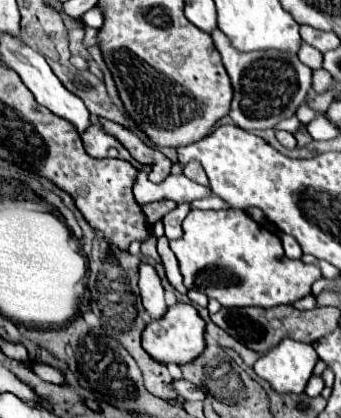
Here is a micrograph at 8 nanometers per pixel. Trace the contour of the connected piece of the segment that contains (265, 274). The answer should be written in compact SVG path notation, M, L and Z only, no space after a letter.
M190 210L182 222L182 238L170 240L178 258L184 286L216 298L224 308L260 306L272 308L292 304L311 294L313 283L322 277L314 264L284 256L280 236L254 222L244 210Z

